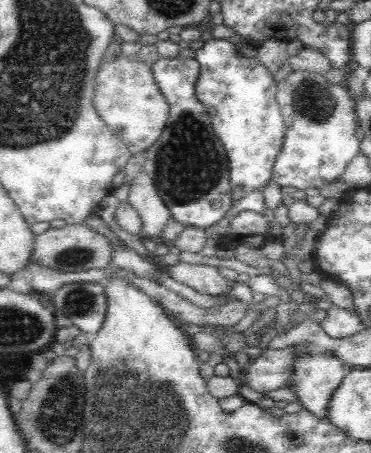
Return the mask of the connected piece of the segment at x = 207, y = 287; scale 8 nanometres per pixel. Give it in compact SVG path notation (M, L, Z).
M180 261L168 268L166 279L184 284L195 292L209 296L227 295L232 286L232 283L223 278L221 272L214 266L186 264Z

